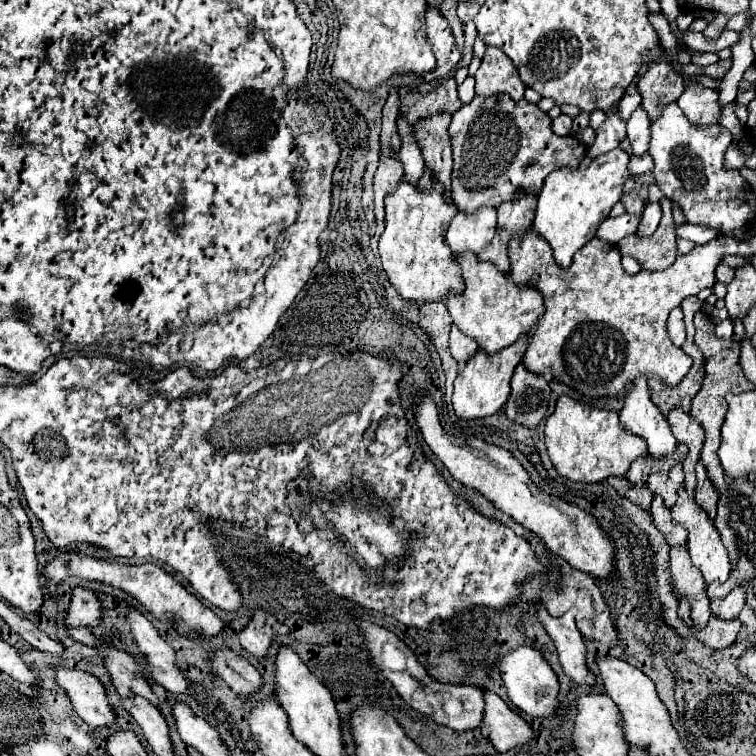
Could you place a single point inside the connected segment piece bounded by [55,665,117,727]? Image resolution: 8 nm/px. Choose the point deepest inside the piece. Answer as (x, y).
(89, 698)

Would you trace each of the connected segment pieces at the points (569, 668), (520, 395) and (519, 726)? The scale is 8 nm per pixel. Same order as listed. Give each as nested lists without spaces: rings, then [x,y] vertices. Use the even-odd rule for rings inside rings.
[[[537,605],[537,617],[547,629],[549,637],[555,641],[559,661],[565,669],[565,673],[577,683],[577,685],[595,685],[595,675],[589,671],[585,663],[585,641],[581,633],[577,631],[575,623],[565,621],[565,619],[555,619],[547,613],[545,607]]]
[[[523,363],[515,367],[511,379],[511,395],[505,403],[505,413],[515,423],[525,427],[537,427],[545,417],[551,399],[551,389],[543,375],[533,375]]]
[[[485,691],[485,703],[487,703],[485,705],[485,719],[483,719],[483,723],[481,723],[479,729],[481,729],[481,735],[487,737],[499,753],[521,751],[521,749],[525,749],[525,747],[531,745],[531,741],[535,737],[533,729],[529,727],[529,723],[519,713],[511,711],[509,705],[501,697],[497,697],[495,693],[489,693],[489,691]]]

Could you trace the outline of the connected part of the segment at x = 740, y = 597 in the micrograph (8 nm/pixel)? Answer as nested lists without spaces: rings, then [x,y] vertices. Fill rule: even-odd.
[[[743,585],[743,587],[735,587],[735,589],[733,589],[727,597],[723,597],[723,599],[711,601],[713,615],[717,615],[717,617],[721,617],[721,619],[735,619],[735,617],[739,617],[743,605],[745,605],[745,585]]]

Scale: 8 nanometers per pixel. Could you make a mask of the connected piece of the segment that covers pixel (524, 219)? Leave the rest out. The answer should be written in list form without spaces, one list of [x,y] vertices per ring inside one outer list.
[[[519,193],[513,201],[501,203],[497,207],[499,227],[507,229],[511,235],[525,233],[525,229],[533,225],[535,205],[537,205],[537,195],[531,193]]]

